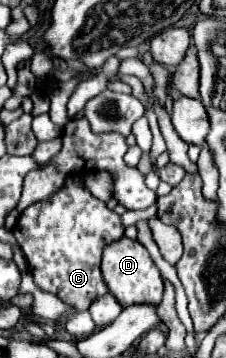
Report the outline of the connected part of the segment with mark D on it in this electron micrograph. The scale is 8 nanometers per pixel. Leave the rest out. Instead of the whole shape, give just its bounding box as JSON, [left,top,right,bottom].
[102,238,162,308]

